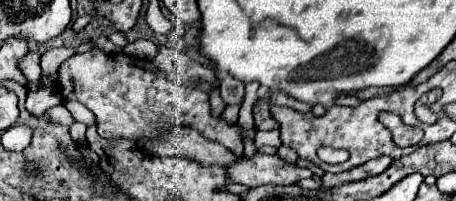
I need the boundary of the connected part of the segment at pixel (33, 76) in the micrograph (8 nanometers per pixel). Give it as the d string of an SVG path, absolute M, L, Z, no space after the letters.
M30 51L19 63L19 67L28 79L26 88L28 93L37 91L42 88L40 83L40 55L34 51Z

